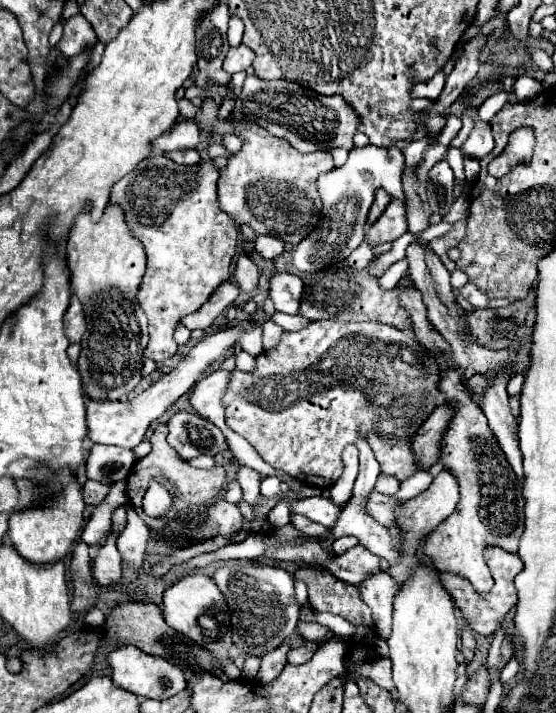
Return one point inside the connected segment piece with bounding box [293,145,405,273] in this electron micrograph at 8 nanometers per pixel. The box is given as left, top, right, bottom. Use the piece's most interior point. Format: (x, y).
(347, 192)

